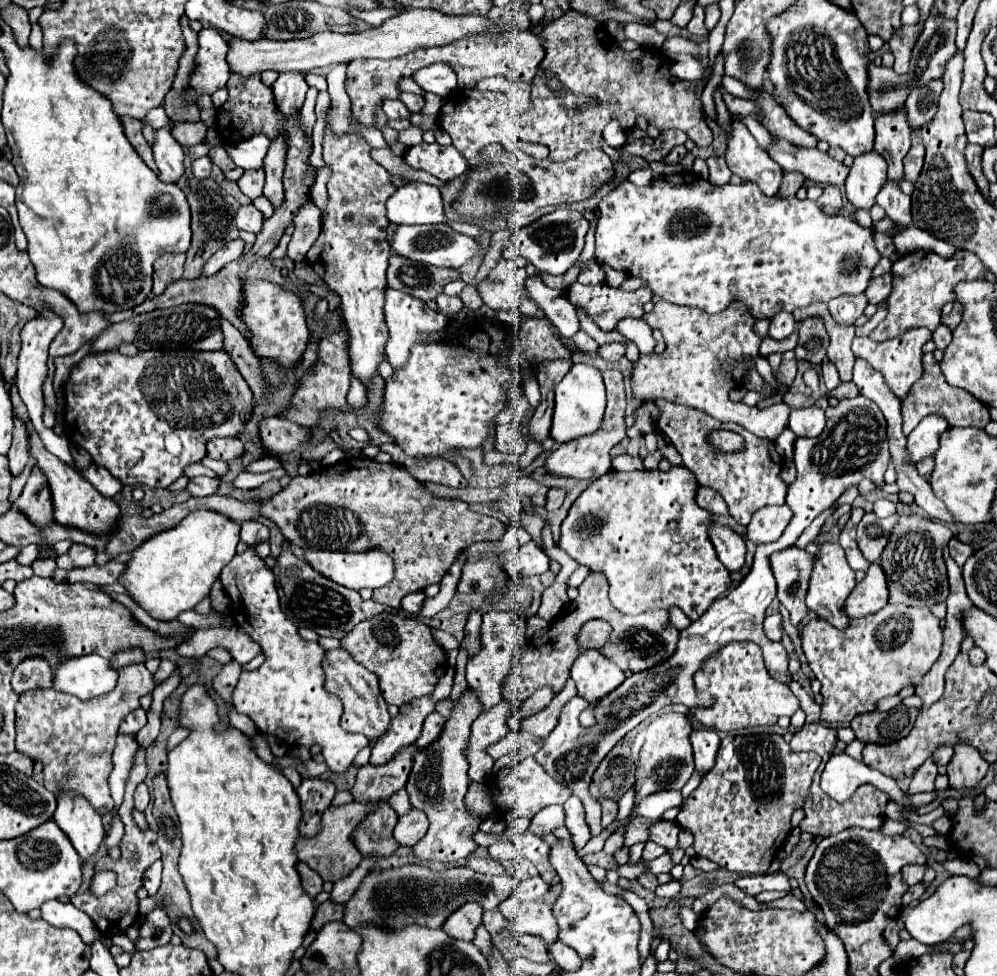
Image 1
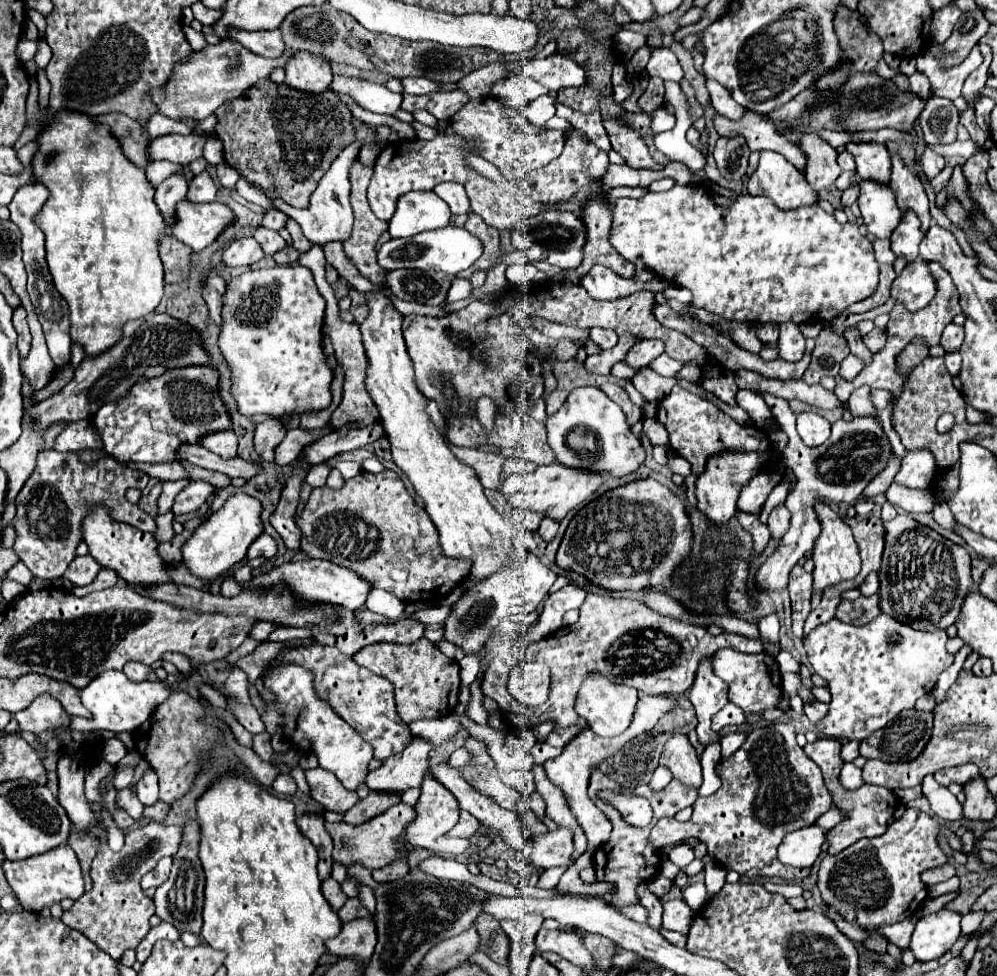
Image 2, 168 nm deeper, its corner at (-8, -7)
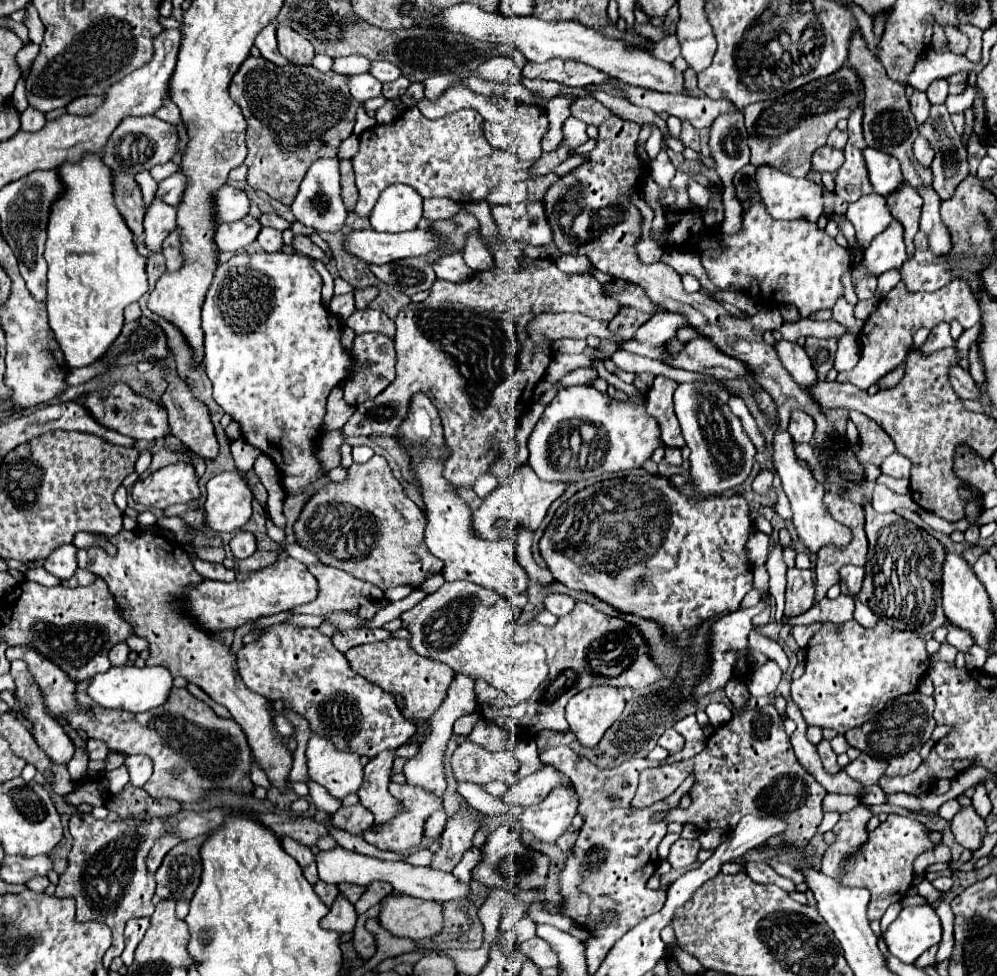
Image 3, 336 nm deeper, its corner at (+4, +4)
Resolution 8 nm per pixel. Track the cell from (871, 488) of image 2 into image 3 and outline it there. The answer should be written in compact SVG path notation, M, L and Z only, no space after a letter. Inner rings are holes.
M851 416L851 420L857 426L859 442L861 442L859 450L857 450L859 462L881 466L883 458L887 458L889 454L895 452L893 440L885 434L885 430L877 422L873 422L867 416Z

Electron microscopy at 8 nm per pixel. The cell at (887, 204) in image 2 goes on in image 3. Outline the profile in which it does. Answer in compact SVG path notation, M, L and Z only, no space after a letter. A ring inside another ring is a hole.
M869 194L867 198L861 198L855 204L849 204L849 210L845 214L855 230L857 230L857 244L865 250L871 240L881 234L891 222L891 214L887 214L885 198L879 198L879 194Z

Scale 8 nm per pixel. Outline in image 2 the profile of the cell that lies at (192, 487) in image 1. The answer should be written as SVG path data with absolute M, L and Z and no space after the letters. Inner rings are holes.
M191 481L189 487L185 487L173 503L173 513L191 513L197 511L199 505L203 505L207 501L207 497L211 493L215 493L217 489L207 483L207 481Z

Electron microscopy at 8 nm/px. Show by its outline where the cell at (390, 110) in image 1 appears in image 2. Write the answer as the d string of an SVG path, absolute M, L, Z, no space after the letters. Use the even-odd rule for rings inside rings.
M335 77L331 83L333 91L341 91L351 95L363 109L369 109L373 113L387 113L395 115L401 109L401 95L391 93L387 87L369 83L363 79L347 79L347 77Z

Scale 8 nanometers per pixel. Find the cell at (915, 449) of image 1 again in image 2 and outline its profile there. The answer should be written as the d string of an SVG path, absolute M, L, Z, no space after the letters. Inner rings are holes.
M929 449L907 451L905 459L901 461L901 469L897 471L893 481L913 489L929 489L935 471L937 471L935 455Z

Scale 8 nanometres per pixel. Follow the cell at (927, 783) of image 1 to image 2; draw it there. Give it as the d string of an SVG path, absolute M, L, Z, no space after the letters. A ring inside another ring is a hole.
M907 807L903 817L893 821L883 835L863 837L837 855L825 855L819 863L817 889L823 901L845 921L857 923L867 933L863 947L877 957L885 955L889 943L879 935L879 927L907 919L907 915L927 899L927 887L919 875L947 861L937 845L937 831L939 823L935 819L917 807Z

